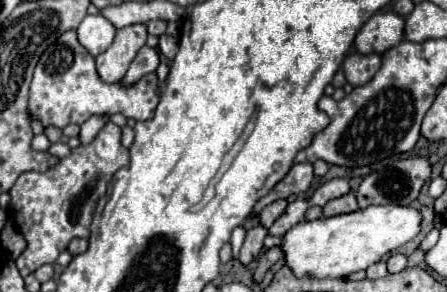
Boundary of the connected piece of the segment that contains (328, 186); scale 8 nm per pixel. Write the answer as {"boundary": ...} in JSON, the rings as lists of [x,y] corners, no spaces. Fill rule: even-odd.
{"boundary":[[[335,178],[335,180],[329,180],[315,190],[315,194],[311,196],[311,204],[313,206],[325,206],[329,200],[345,196],[345,194],[349,194],[349,180]]]}

